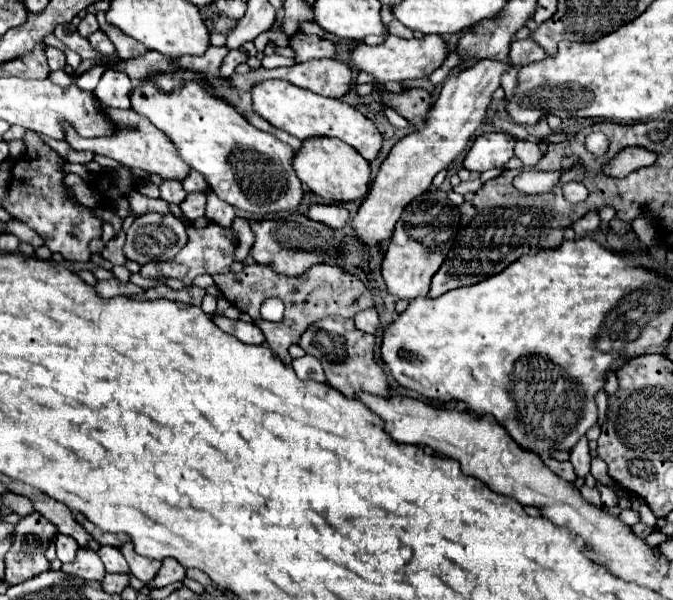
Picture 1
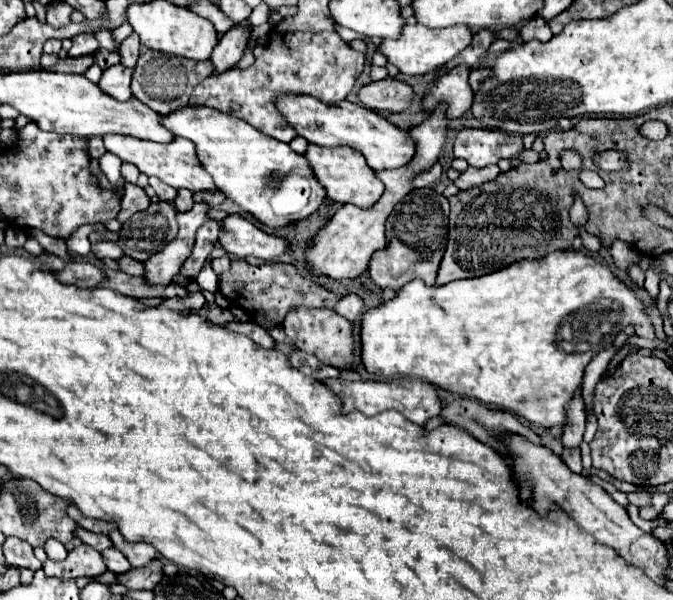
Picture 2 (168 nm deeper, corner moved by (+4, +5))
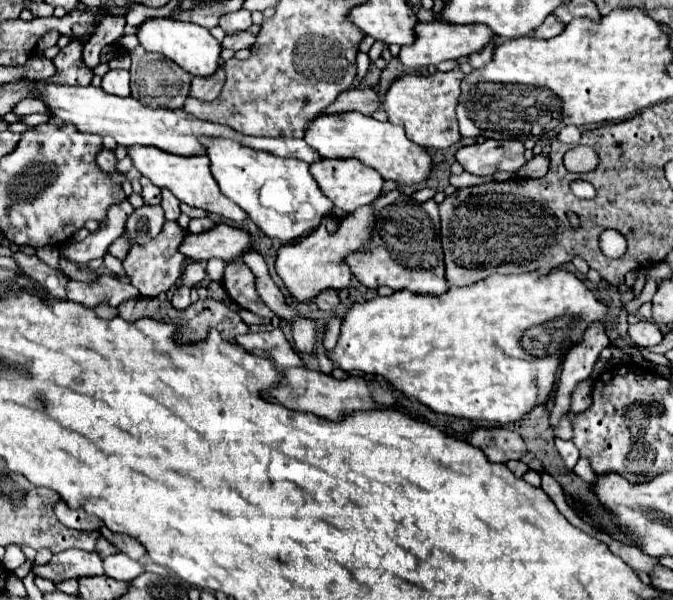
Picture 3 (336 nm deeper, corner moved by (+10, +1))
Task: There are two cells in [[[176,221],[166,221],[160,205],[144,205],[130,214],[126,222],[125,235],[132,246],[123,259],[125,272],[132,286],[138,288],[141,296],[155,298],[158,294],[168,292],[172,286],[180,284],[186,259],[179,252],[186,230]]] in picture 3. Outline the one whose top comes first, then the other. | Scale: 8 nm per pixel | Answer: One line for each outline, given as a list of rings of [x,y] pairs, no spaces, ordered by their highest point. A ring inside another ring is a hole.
[[[160,205],[141,206],[128,217],[125,235],[132,244],[150,242],[162,231],[165,221]]]
[[[165,221],[162,231],[150,242],[132,244],[128,254],[123,259],[125,272],[132,286],[138,288],[141,296],[155,298],[158,294],[168,292],[172,286],[180,284],[186,259],[179,252],[179,246],[184,240],[186,230],[178,226],[176,221]]]

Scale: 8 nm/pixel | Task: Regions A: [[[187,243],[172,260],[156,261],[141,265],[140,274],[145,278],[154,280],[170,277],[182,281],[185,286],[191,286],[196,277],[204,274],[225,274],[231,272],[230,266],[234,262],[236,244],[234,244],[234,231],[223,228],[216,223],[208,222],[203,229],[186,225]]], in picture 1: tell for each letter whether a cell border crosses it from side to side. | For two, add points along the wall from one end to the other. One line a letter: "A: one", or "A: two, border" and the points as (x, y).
A: one

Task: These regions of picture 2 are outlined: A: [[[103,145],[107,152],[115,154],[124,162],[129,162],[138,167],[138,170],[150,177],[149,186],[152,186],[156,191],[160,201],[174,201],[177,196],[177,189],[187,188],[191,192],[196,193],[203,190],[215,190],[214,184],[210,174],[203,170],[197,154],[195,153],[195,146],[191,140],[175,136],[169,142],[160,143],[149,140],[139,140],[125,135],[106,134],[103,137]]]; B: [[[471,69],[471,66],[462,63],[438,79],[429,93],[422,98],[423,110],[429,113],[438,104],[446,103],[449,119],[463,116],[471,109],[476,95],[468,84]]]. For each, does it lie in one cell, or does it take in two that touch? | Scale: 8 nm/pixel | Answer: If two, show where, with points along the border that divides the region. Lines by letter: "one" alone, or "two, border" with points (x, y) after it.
A: two, border (150, 177), (158, 177), (167, 185), (172, 185), (176, 189)
B: one

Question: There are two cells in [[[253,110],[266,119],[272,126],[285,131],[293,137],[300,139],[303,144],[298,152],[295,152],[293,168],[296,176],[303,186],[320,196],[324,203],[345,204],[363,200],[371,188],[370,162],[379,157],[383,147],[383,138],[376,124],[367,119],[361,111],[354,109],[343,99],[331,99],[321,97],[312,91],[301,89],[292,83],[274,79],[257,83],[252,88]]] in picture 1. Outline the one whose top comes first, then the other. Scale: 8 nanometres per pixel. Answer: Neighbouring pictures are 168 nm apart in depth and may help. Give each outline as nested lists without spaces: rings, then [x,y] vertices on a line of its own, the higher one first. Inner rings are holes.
[[[274,79],[257,83],[252,88],[253,110],[266,119],[272,126],[285,131],[302,142],[311,138],[337,138],[354,147],[360,155],[370,162],[379,157],[383,147],[383,138],[376,124],[367,119],[361,111],[354,109],[343,99],[321,97],[312,91],[301,89],[292,83]]]
[[[311,138],[305,139],[302,148],[295,152],[293,160],[293,168],[296,176],[302,182],[303,186],[320,196],[324,203],[345,204],[355,202],[356,200],[363,200],[369,193],[371,188],[371,169],[368,161],[347,143],[343,143],[341,139],[337,138]]]

